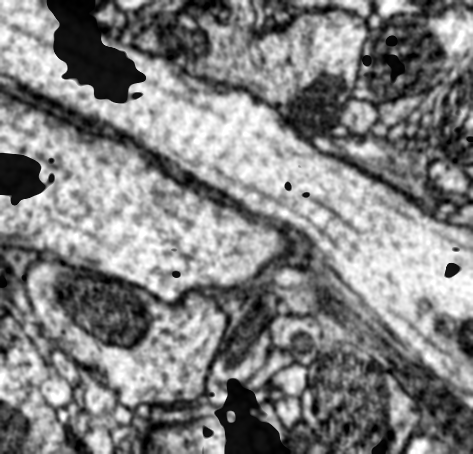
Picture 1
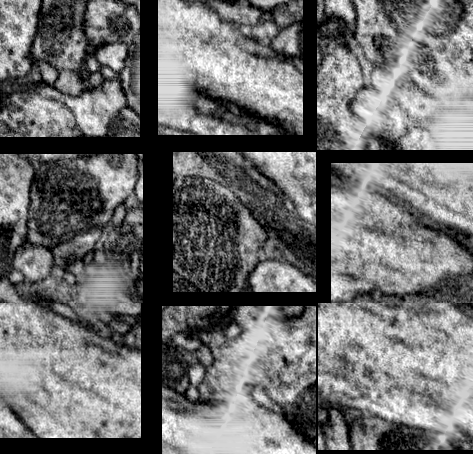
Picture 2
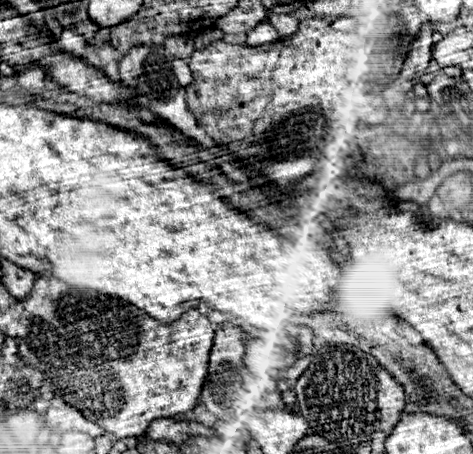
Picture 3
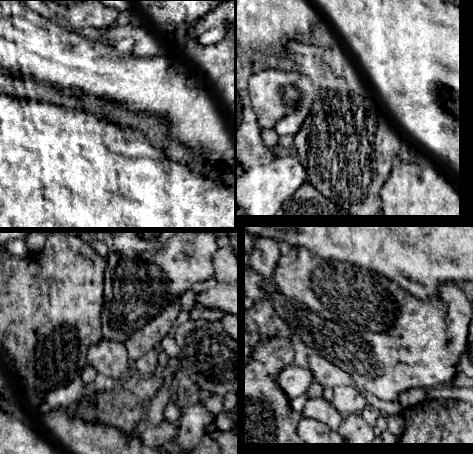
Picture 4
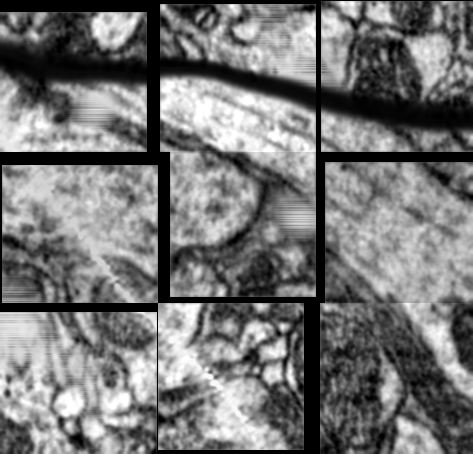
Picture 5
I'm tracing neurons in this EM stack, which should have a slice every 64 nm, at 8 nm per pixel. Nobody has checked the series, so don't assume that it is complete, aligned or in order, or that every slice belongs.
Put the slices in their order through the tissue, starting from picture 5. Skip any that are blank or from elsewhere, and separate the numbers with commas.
5, 1, 2, 4, 3

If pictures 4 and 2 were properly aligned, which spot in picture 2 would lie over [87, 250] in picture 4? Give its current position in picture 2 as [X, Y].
[12, 162]

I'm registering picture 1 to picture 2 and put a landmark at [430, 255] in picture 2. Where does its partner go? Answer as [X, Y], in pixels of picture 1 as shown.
[266, 249]

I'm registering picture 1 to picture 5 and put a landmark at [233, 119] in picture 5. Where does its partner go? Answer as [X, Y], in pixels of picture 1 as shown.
[234, 160]

